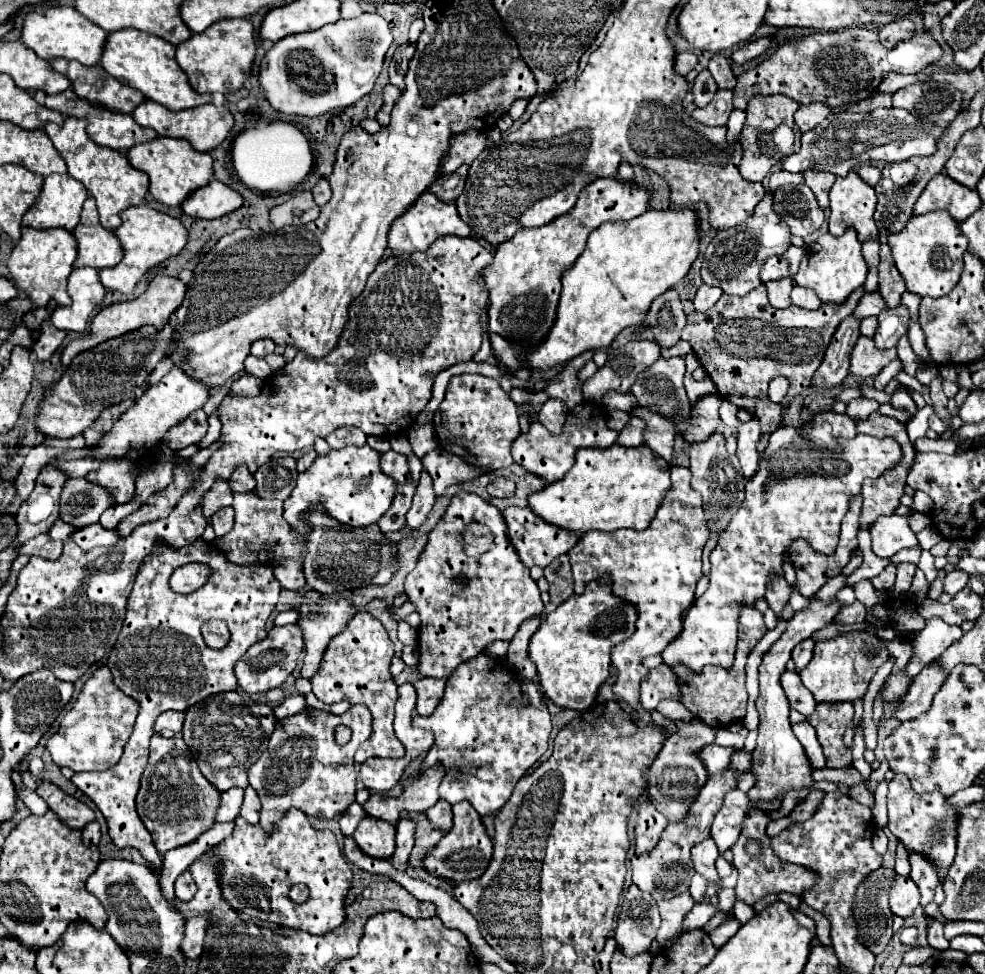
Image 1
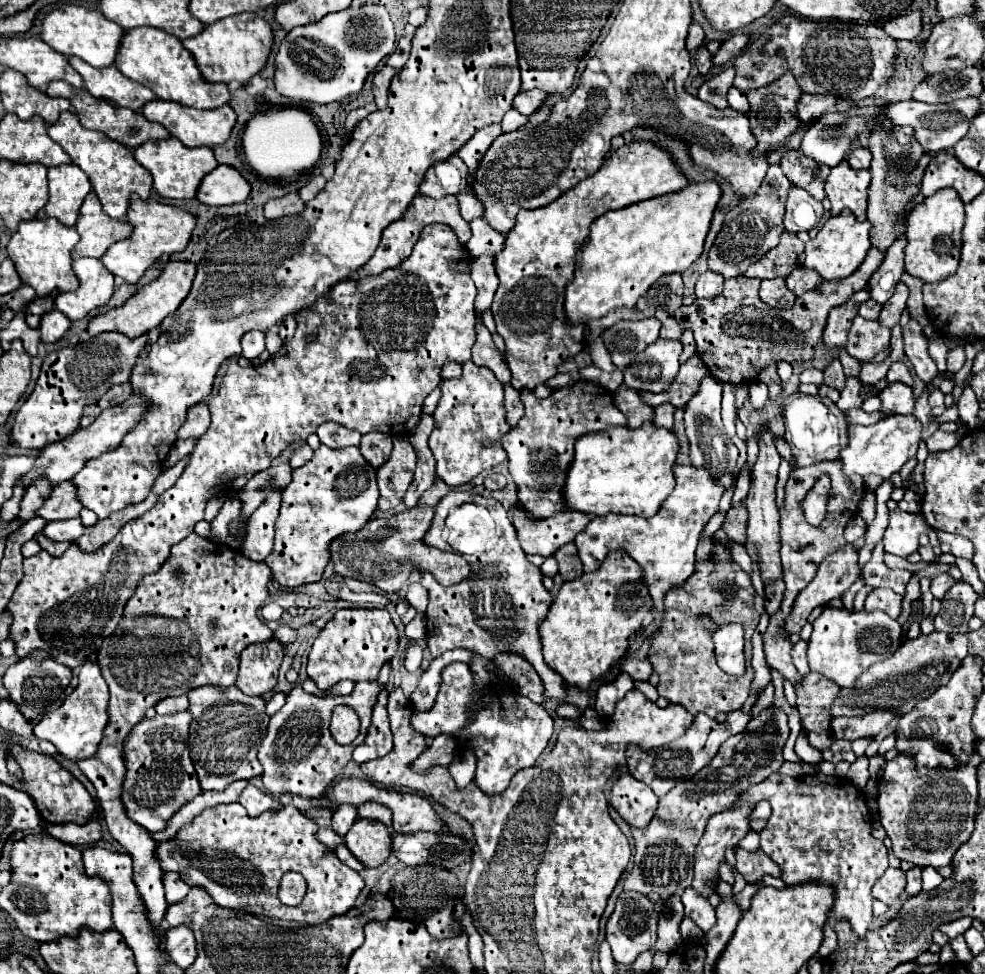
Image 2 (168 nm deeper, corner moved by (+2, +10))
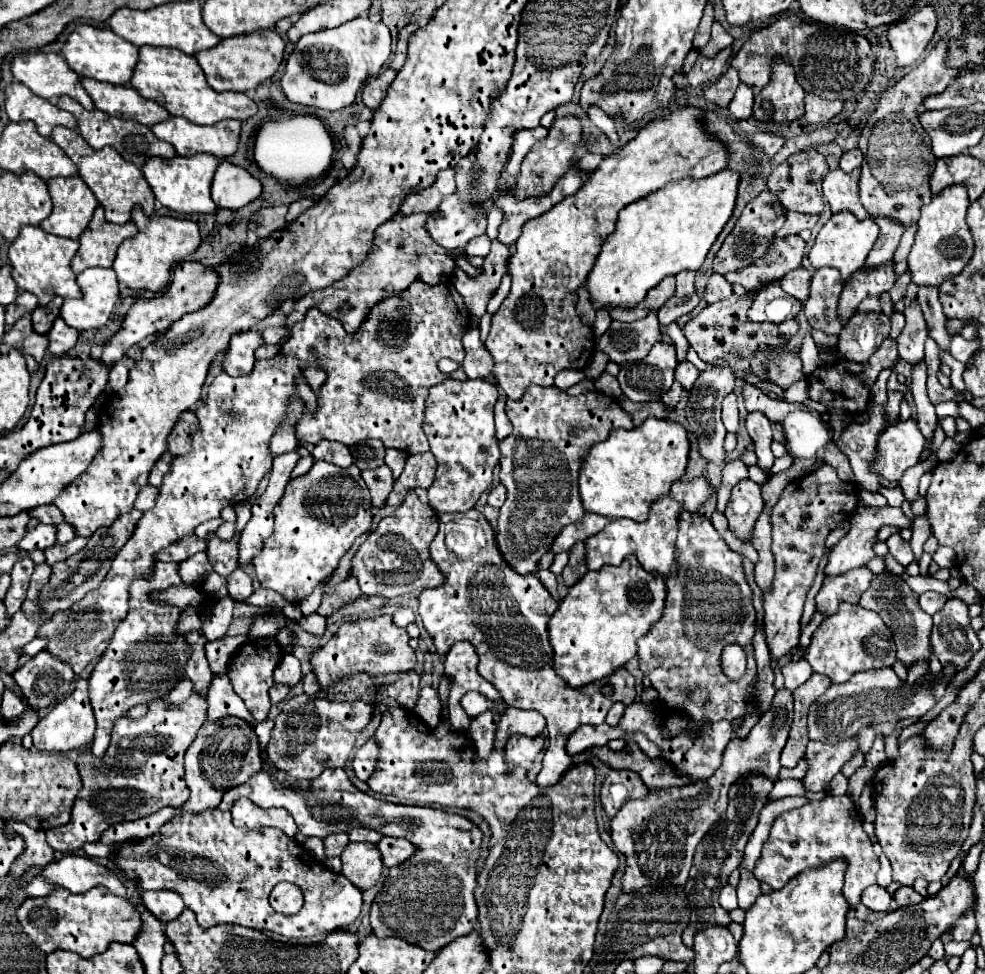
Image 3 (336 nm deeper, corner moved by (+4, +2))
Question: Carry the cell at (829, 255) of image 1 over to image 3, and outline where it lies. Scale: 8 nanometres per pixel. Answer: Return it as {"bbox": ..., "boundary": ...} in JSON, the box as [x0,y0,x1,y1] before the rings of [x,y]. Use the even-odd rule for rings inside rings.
{"bbox":[808,211,878,279],"boundary":[[[848,211],[836,213],[820,229],[820,233],[818,233],[818,237],[816,237],[816,241],[814,241],[814,245],[812,245],[810,253],[808,253],[810,265],[814,269],[834,267],[834,269],[840,271],[840,275],[844,275],[844,279],[848,279],[852,273],[856,273],[864,265],[864,259],[866,259],[868,251],[872,249],[876,237],[878,237],[878,227],[876,227],[876,223],[872,219],[858,221]]]}

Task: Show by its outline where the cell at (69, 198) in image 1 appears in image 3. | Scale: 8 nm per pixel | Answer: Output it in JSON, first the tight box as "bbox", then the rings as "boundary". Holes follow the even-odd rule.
{"bbox":[40,177,98,239],"boundary":[[[54,177],[48,181],[48,191],[54,209],[40,227],[52,235],[78,239],[78,235],[86,229],[92,211],[98,207],[94,193],[80,177]]]}

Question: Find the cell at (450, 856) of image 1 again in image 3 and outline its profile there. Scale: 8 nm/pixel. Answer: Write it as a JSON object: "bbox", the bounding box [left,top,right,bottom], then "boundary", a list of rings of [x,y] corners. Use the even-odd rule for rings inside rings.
{"bbox":[378,837,416,867],"boundary":[[[384,837],[378,843],[378,849],[382,853],[382,861],[386,867],[396,867],[416,853],[416,845],[412,845],[408,839],[398,837]]]}

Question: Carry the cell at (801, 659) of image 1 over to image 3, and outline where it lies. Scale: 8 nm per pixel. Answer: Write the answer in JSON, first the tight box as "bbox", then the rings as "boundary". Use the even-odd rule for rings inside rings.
{"bbox":[782,659,812,691],"boundary":[[[798,659],[798,661],[788,661],[782,667],[782,675],[784,675],[784,687],[794,691],[796,687],[800,687],[810,675],[812,675],[812,667],[808,665],[806,659]]]}

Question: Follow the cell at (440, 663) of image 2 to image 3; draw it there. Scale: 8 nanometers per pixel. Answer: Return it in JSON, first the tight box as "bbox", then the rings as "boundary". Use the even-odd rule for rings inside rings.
{"bbox":[414,687,440,729],"boundary":[[[424,687],[422,691],[420,691],[420,699],[418,699],[418,703],[416,703],[416,707],[414,707],[414,713],[424,721],[424,723],[428,723],[432,729],[436,727],[436,723],[440,721],[440,699],[438,699],[438,693],[436,693],[436,689],[432,689],[432,687]]]}

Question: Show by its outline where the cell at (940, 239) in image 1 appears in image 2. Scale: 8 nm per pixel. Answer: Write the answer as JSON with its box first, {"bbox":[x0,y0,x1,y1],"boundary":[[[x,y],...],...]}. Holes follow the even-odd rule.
{"bbox":[906,187,964,283],"boundary":[[[952,187],[936,191],[930,197],[924,197],[908,215],[906,271],[928,283],[942,281],[954,275],[960,261],[962,227],[964,227],[964,203]]]}

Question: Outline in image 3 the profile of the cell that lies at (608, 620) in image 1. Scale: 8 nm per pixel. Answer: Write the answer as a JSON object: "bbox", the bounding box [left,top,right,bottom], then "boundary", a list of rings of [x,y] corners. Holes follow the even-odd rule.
{"bbox":[548,555,664,687],"boundary":[[[632,555],[622,565],[604,565],[600,571],[588,571],[568,589],[568,595],[548,621],[554,671],[568,687],[582,687],[606,679],[614,669],[624,667],[636,655],[636,641],[660,619],[664,597],[664,579],[646,573]]]}

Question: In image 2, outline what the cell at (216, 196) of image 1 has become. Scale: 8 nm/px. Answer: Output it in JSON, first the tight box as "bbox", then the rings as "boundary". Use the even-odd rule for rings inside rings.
{"bbox":[198,165,250,205],"boundary":[[[218,165],[218,171],[212,171],[202,181],[202,191],[198,191],[198,201],[206,205],[234,205],[242,203],[250,195],[250,183],[230,165]]]}

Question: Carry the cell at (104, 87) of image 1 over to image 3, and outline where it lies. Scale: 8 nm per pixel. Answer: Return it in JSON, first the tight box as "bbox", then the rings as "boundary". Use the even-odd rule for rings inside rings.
{"bbox":[82,79,170,127],"boundary":[[[82,79],[82,87],[92,97],[94,107],[108,115],[132,119],[148,127],[170,117],[162,105],[158,105],[156,101],[144,99],[130,85],[112,87],[112,83],[96,83],[94,79]]]}

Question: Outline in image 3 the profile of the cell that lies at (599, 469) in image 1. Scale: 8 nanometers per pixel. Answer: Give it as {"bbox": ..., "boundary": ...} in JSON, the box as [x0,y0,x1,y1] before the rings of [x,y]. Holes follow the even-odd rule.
{"bbox":[578,417,690,521],"boundary":[[[648,417],[640,427],[634,427],[630,431],[614,429],[606,441],[590,447],[590,451],[586,453],[582,461],[578,487],[580,487],[580,499],[582,499],[584,509],[588,513],[604,515],[608,519],[628,517],[632,521],[646,521],[652,503],[658,497],[666,495],[670,491],[670,485],[684,475],[686,461],[688,461],[688,449],[690,449],[690,443],[686,437],[686,429],[680,423]]]}

